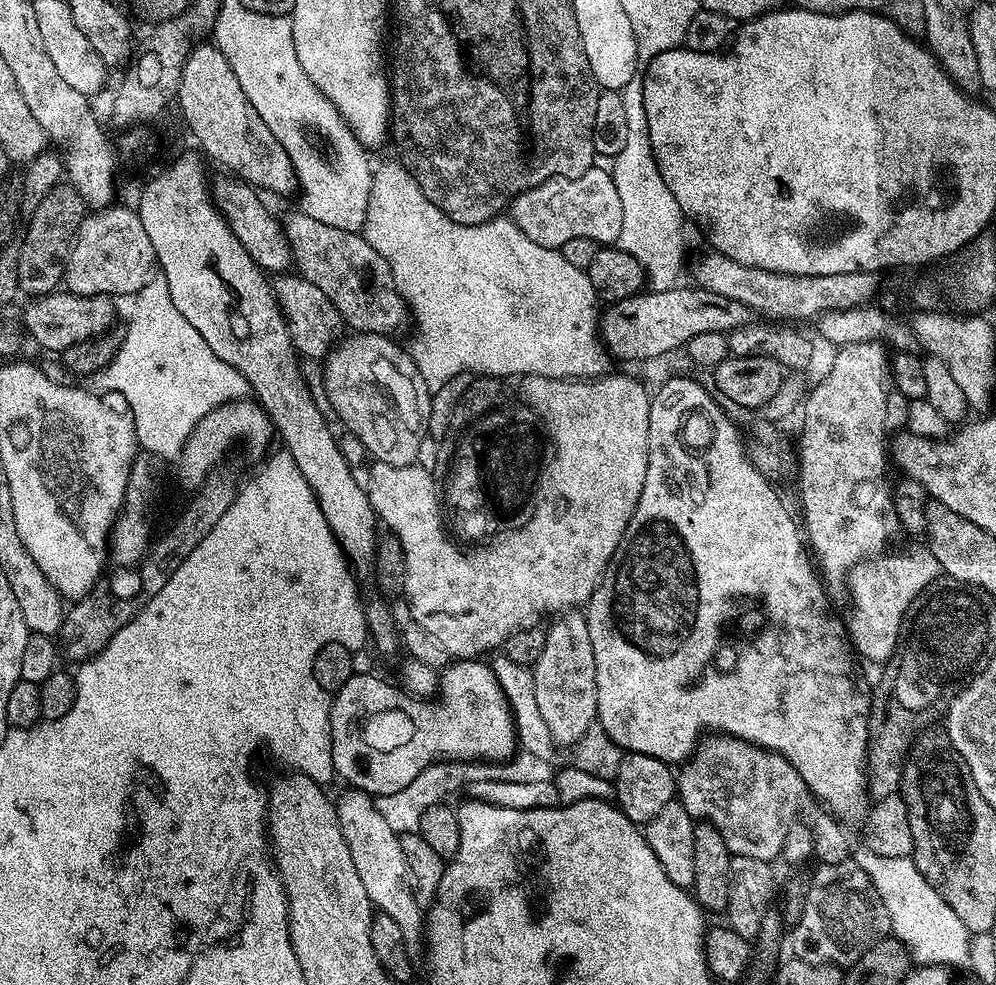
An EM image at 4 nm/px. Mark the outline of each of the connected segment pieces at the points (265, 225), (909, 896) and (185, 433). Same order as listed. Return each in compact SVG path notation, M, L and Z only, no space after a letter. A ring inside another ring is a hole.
M227 178L211 185L212 201L216 209L224 216L224 221L230 226L234 238L242 242L242 250L254 258L254 262L265 273L284 274L293 267L292 251L284 233L283 223L272 217L272 212L260 201L261 193L251 184L244 183L239 178Z
M856 846L851 849L850 859L874 882L886 910L890 914L892 932L895 939L899 940L908 949L911 963L916 966L925 964L943 964L945 966L960 966L968 960L972 952L973 941L966 926L962 926L958 914L946 906L946 902L922 878L918 866L910 858L885 858L882 854L874 854L874 850L863 846Z
M162 278L146 282L146 286L135 293L135 300L136 305L132 308L132 317L128 320L128 328L124 332L124 341L118 354L114 354L112 361L96 373L94 380L112 392L120 392L119 399L132 417L137 445L145 453L157 452L162 459L175 461L190 438L194 426L198 426L198 422L202 422L202 418L206 418L210 410L235 397L236 388L243 389L245 382L238 370L234 370L229 364L221 364L218 354L214 354L214 350L206 346L206 338L202 338L202 334L198 334L198 330L194 330L194 326L190 326L186 318L182 318L182 313L178 306L174 306L170 290Z

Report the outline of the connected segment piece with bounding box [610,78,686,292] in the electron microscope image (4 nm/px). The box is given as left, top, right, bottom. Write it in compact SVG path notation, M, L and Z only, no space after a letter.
M637 78L622 89L626 106L626 142L611 161L610 171L618 199L622 202L622 231L615 247L630 254L644 268L647 287L653 292L670 290L681 283L680 263L684 260L684 236L680 227L686 224L670 186L662 178L650 146L650 126L646 126L646 106L642 98L643 79Z

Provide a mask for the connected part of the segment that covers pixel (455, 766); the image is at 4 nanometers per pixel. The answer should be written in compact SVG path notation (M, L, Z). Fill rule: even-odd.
M520 750L508 760L457 760L455 762L437 762L426 766L414 776L410 783L404 784L402 790L385 792L375 801L376 809L386 818L393 830L398 834L417 831L422 822L422 814L430 810L430 806L445 803L451 792L467 789L468 784L479 781L537 783L550 782L558 771L553 761L541 758L538 754Z

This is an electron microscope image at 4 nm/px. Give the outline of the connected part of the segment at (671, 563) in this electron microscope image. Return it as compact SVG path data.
M676 376L673 380L666 381L657 392L651 393L646 482L642 482L642 494L638 494L638 506L634 506L634 514L626 526L622 542L616 547L612 561L608 563L608 568L600 577L594 594L586 605L590 646L594 646L594 670L598 690L596 719L599 727L604 727L605 734L620 750L650 754L650 758L658 758L673 766L683 765L695 752L705 730L712 734L737 736L739 740L782 754L794 766L794 770L798 770L805 789L811 795L813 792L825 804L821 805L840 824L859 825L867 816L870 807L868 776L865 772L867 722L873 705L870 688L868 692L867 686L860 681L860 672L856 669L857 657L854 655L845 621L836 617L836 612L828 601L829 593L802 539L802 528L797 517L796 520L792 517L792 512L784 505L783 498L772 489L775 488L773 481L753 466L746 444L740 441L740 432L736 429L735 422L716 405L717 397L709 392L688 376Z

